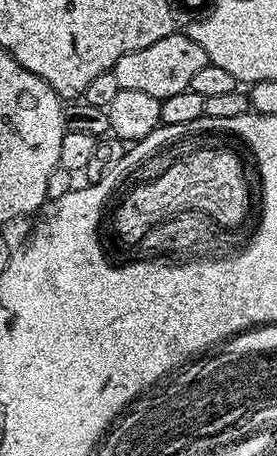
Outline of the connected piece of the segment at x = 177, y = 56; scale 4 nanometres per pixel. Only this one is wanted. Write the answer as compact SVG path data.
M175 32L164 36L164 40L156 40L156 44L148 44L148 48L120 56L112 72L120 90L145 92L147 96L164 99L188 90L196 72L207 65L204 48L200 48L200 44L196 44L196 40L189 38L185 32Z

